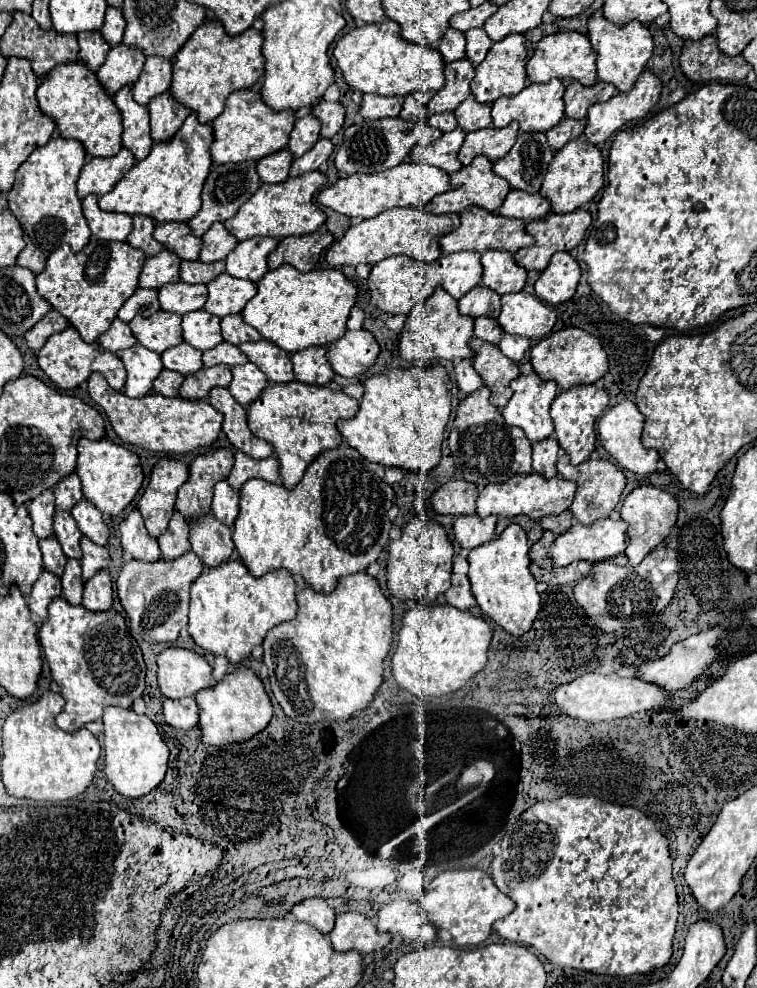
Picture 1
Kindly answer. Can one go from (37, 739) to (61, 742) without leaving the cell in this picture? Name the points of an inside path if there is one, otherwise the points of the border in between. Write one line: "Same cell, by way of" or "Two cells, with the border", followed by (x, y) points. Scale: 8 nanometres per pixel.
Same cell, by way of (49, 744)

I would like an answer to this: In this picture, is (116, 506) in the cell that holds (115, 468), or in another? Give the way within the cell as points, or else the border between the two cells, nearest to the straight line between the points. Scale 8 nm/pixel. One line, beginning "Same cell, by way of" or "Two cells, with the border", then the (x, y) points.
Same cell, by way of (119, 477), (118, 499)

